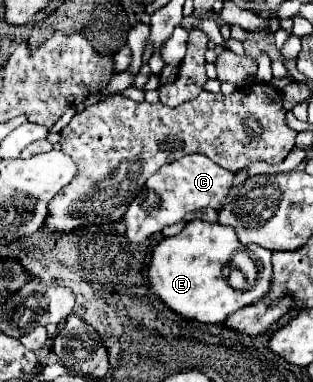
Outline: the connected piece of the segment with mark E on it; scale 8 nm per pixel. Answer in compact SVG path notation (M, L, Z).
M191 220L183 232L159 242L149 266L153 292L181 316L205 324L221 324L247 304L259 302L271 288L273 252L259 244L243 244L229 226Z

